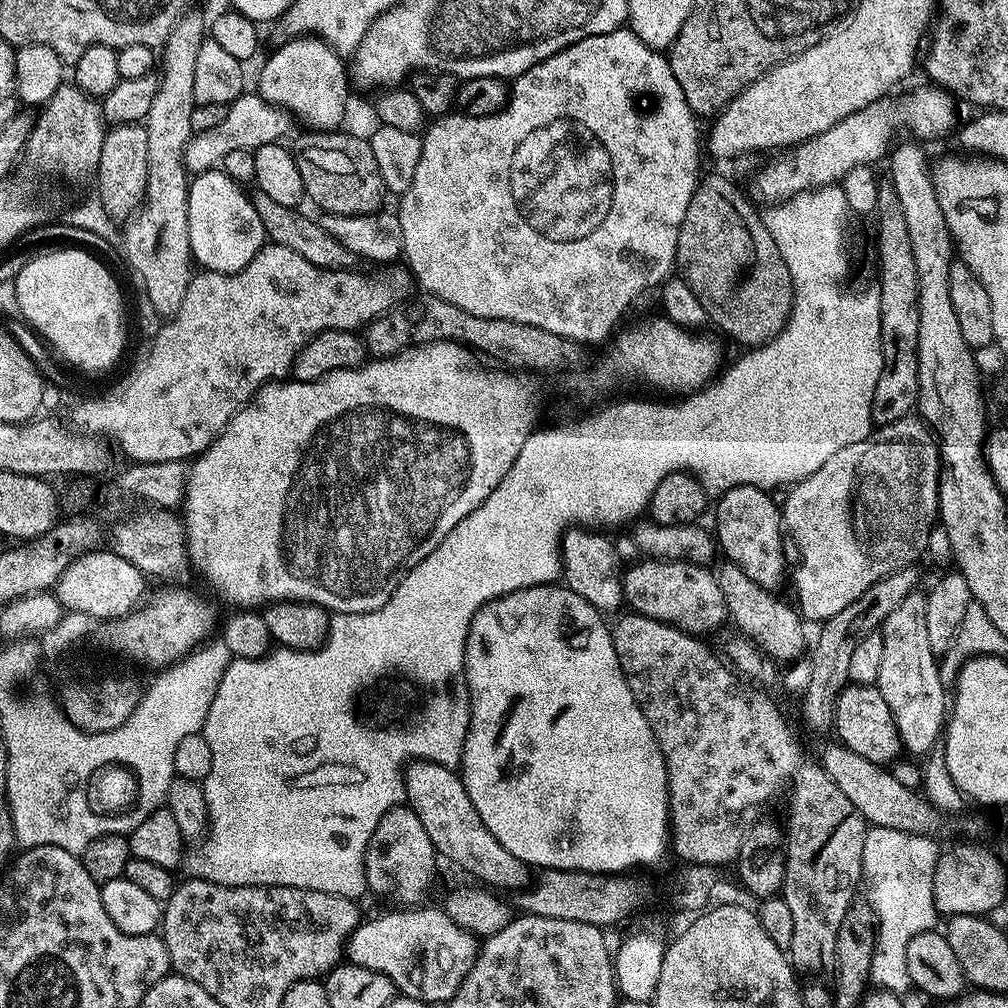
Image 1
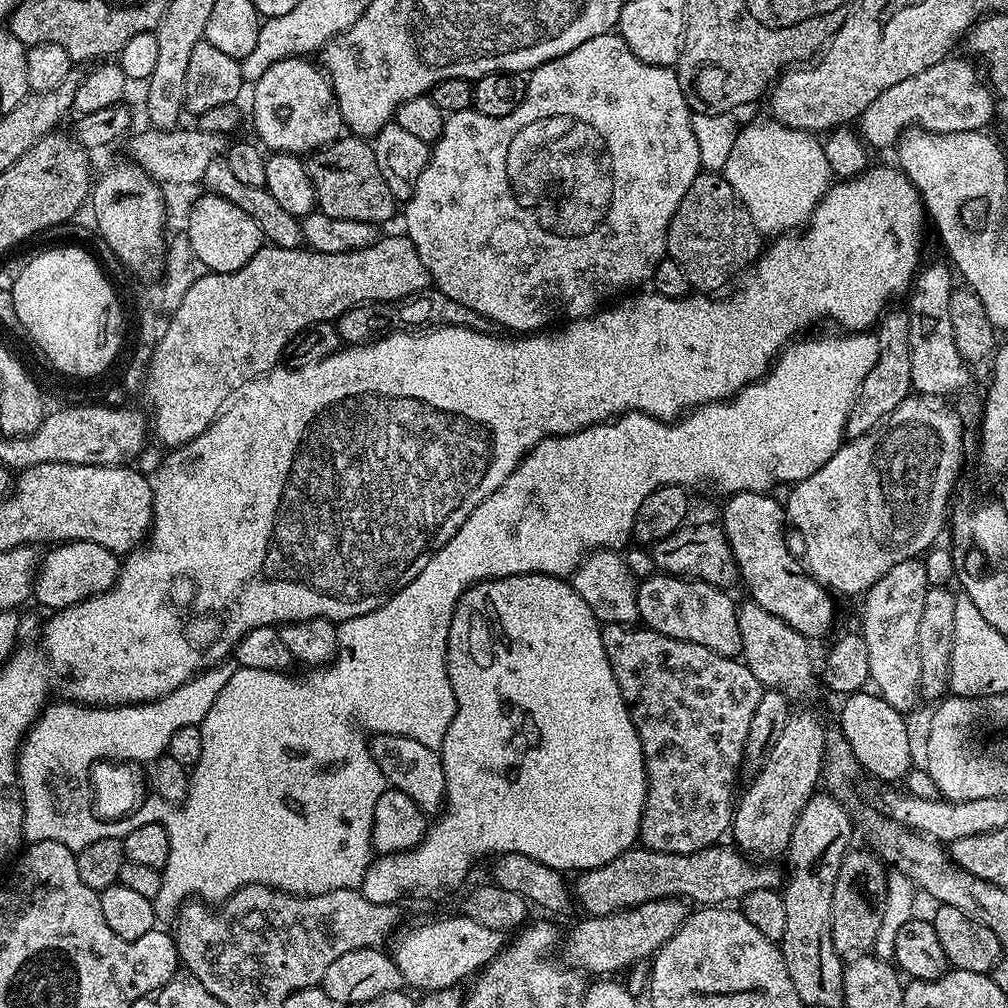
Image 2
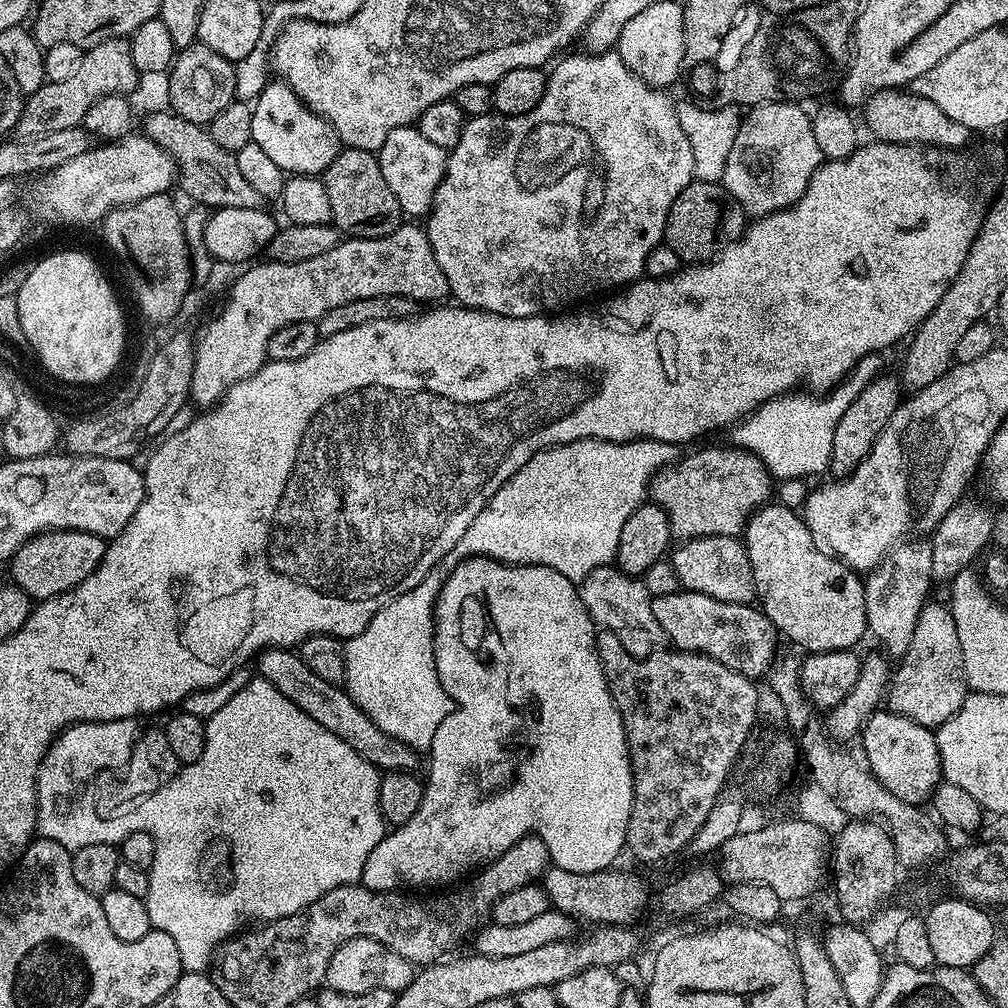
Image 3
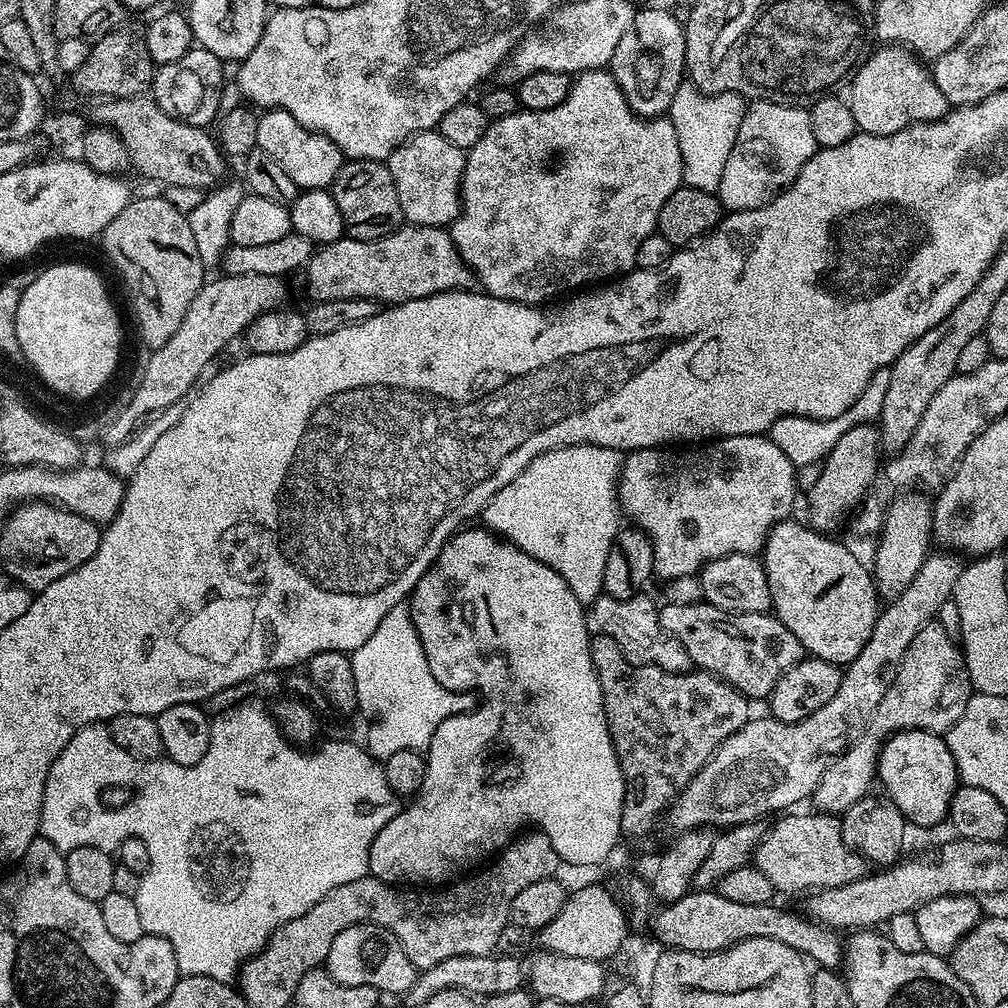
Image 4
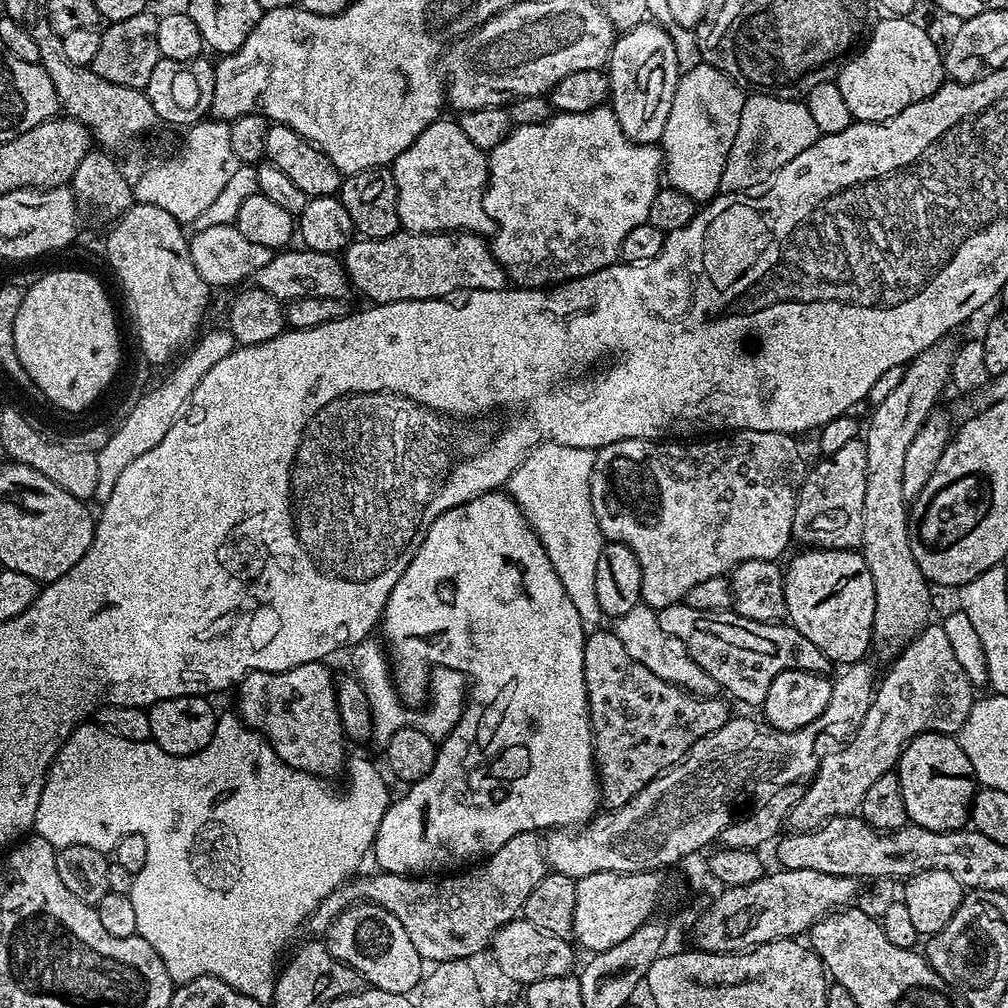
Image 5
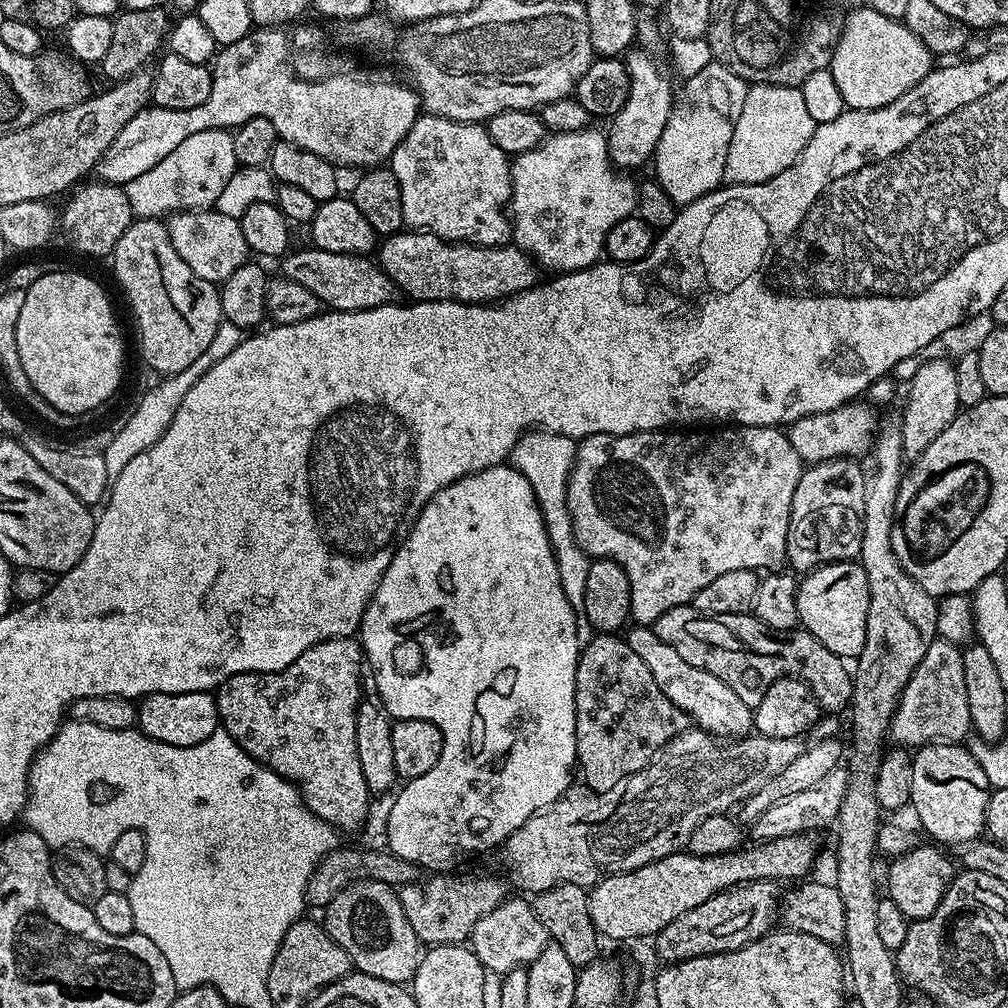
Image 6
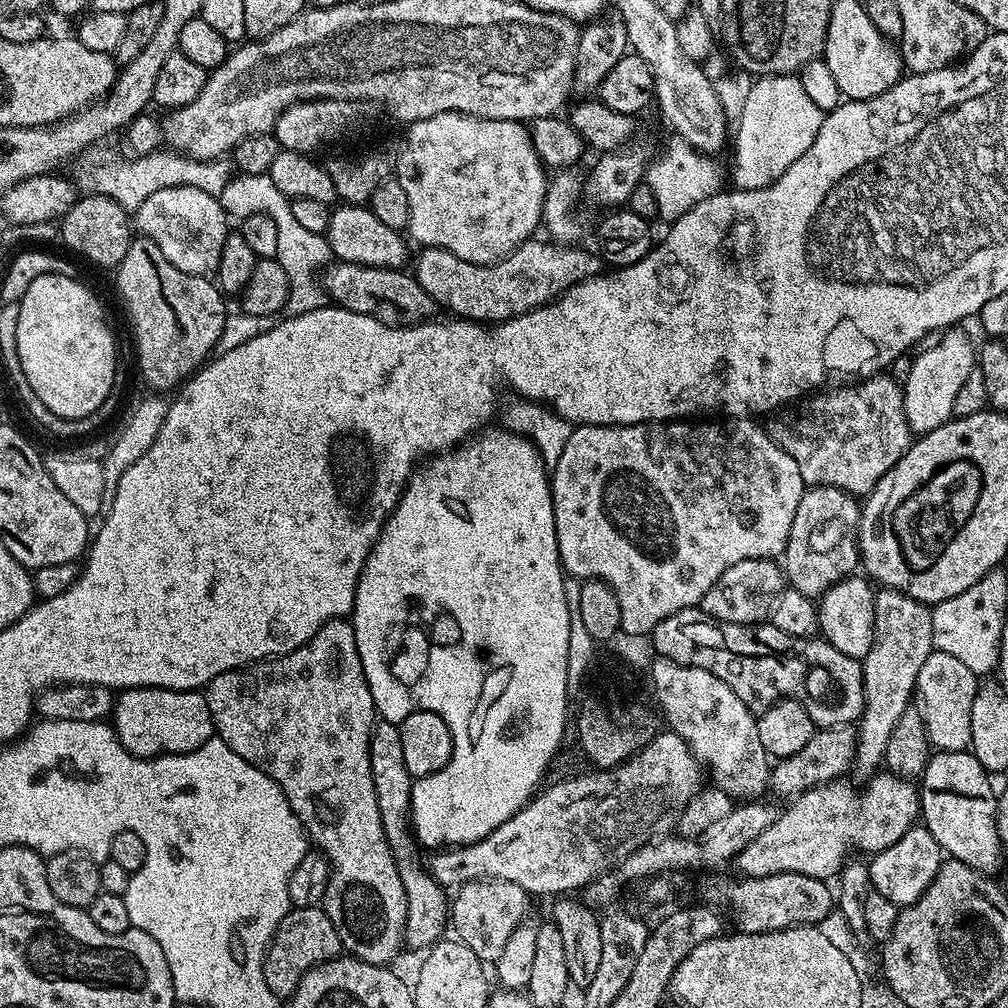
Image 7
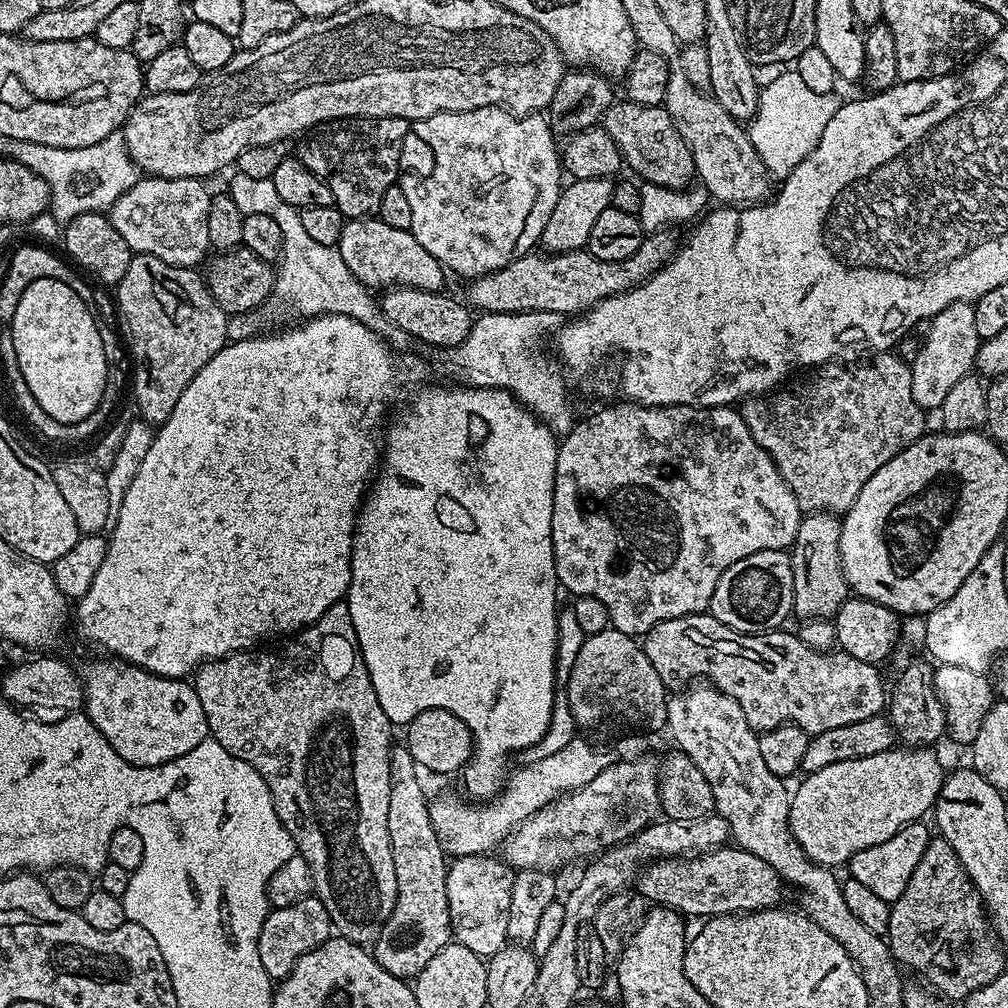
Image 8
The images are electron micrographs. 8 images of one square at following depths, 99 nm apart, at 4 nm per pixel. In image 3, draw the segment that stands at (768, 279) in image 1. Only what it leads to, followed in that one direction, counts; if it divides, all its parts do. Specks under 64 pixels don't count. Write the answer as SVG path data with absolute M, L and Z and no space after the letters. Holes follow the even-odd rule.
M693 179L686 190L674 198L674 206L670 206L663 243L668 244L674 254L678 254L681 262L691 266L711 260L727 244L733 244L739 236L743 236L745 227L744 208L724 189L723 183Z

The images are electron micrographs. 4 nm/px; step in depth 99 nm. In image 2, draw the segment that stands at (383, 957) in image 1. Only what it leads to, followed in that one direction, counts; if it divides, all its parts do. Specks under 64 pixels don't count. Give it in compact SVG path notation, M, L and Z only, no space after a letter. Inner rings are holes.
M463 914L416 924L405 936L399 936L395 937L396 945L390 948L392 960L398 966L405 985L409 989L421 988L419 991L424 994L454 988L461 983L459 980L475 977L506 947L505 933L481 926Z

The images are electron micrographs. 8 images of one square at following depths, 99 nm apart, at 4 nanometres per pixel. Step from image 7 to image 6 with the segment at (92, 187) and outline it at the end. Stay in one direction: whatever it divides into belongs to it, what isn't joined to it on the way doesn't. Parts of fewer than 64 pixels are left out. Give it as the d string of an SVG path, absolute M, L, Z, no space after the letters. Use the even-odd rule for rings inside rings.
M212 129L190 135L173 153L123 189L133 215L139 219L157 219L173 211L206 210L215 205L239 166L231 133L227 129Z

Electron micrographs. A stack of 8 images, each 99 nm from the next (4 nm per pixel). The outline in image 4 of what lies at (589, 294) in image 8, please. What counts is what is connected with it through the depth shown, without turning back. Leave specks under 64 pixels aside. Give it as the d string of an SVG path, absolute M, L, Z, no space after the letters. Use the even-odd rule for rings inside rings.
M401 226L377 240L353 240L317 247L303 269L308 300L370 298L384 306L405 304L439 292L455 292L473 287L474 277L468 263L460 257L451 231L443 227Z

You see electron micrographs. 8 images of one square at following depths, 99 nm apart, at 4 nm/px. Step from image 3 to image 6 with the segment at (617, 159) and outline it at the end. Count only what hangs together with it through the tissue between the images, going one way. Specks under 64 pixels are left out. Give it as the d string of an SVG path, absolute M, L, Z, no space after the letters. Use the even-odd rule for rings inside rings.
M589 126L582 130L574 130L573 132L557 132L549 135L543 140L537 148L531 148L525 152L519 153L511 161L512 165L512 199L510 201L510 223L512 226L511 239L514 241L515 247L527 252L533 260L544 264L548 268L553 268L553 273L576 272L580 268L588 268L590 265L597 263L605 255L604 243L606 242L606 234L610 234L610 230L614 230L614 226L618 226L618 222L622 222L622 218L633 215L636 211L636 189L637 181L632 181L627 171L621 170L613 164L610 154L608 153L608 138L603 131L600 132L595 126Z

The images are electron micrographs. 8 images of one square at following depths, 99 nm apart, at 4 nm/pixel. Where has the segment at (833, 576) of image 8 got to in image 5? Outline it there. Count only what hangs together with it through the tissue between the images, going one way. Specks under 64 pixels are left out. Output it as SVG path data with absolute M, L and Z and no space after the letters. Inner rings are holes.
M863 439L848 440L833 456L811 465L796 496L793 541L808 548L856 550L864 543L862 502L866 498L866 446Z

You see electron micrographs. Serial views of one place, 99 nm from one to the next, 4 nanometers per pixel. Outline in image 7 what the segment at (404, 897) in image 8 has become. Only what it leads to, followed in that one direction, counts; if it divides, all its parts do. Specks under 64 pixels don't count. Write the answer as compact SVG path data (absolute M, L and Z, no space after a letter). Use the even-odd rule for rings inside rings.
M380 720L372 726L370 738L370 770L374 778L374 794L378 798L378 810L382 814L382 826L400 863L402 886L406 890L406 926L404 943L410 949L427 950L445 935L450 924L450 896L444 887L423 867L415 868L408 864L412 855L418 852L418 845L410 831L410 809L408 803L412 797L412 777L406 770L402 755L402 734L393 721Z

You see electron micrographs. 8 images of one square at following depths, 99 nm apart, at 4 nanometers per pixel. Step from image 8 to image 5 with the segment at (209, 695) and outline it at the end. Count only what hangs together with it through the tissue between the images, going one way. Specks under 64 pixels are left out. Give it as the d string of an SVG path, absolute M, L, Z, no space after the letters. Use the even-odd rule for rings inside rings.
M315 660L285 672L250 672L240 681L235 711L282 758L299 772L329 778L346 764L346 737L336 709L336 682L327 663ZM351 904L328 928L326 943L330 954L355 970L361 981L390 994L415 993L426 975L426 961L414 950L402 922L377 904Z

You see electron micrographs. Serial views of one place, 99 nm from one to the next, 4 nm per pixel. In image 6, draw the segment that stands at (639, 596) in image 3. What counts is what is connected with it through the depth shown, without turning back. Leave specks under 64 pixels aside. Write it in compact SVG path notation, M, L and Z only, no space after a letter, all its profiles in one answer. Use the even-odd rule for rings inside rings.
M629 627L626 639L630 650L634 650L634 654L646 662L650 674L654 674L654 682L658 682L662 694L666 694L674 706L682 709L695 727L717 738L739 738L753 731L753 709L749 704L742 702L742 698L738 698L738 694L734 694L734 690L730 690L722 678L714 678L714 674L698 666L690 666L690 662L680 657L674 646L669 646L667 642L662 642L662 638L658 638L655 627Z

